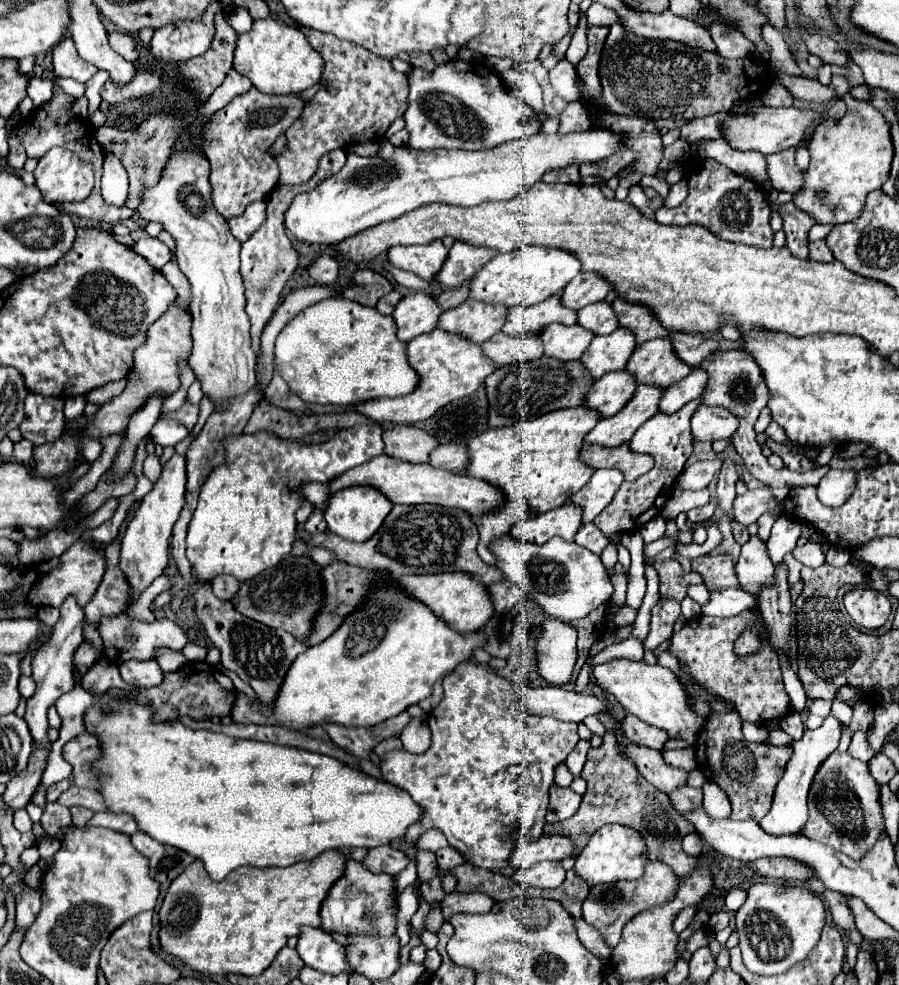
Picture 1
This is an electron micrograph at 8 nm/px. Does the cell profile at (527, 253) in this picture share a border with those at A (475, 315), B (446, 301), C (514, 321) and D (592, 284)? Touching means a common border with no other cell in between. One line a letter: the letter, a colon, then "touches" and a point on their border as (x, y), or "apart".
A: touches (489, 302)
B: touches (468, 288)
C: touches (535, 304)
D: touches (571, 280)

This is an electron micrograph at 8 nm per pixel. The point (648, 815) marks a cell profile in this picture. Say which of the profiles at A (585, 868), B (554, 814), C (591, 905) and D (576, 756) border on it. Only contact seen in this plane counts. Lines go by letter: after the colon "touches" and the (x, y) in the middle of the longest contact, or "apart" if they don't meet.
A: touches (621, 824)
B: touches (570, 816)
C: touches (668, 865)
D: touches (585, 761)

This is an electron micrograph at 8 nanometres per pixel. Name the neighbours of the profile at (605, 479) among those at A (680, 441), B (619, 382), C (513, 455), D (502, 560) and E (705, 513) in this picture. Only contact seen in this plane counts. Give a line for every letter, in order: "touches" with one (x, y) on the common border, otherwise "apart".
A: touches (611, 500)
B: apart
C: touches (582, 486)
D: apart
E: apart

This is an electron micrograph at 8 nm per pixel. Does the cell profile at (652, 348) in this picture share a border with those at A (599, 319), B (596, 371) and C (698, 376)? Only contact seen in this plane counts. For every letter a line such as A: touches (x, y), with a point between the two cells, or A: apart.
A: apart
B: touches (631, 356)
C: touches (680, 380)

